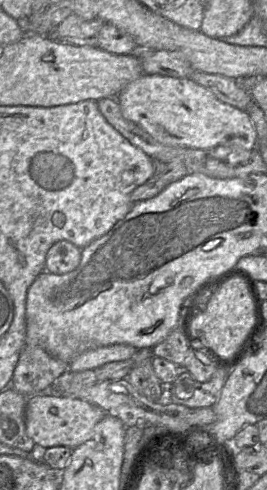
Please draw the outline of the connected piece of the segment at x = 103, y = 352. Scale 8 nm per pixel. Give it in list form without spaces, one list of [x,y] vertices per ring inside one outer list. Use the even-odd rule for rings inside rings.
[[[128,344],[91,348],[76,356],[69,363],[69,370],[73,372],[94,370],[110,362],[130,359],[137,350],[134,346]]]

